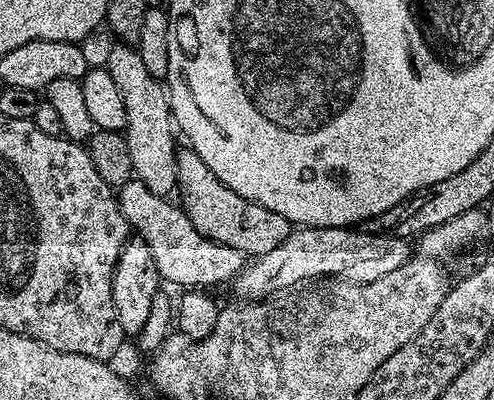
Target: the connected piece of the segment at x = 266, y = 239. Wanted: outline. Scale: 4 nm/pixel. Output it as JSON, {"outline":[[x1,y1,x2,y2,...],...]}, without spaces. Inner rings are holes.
{"outline":[[183,147,177,150,177,169,178,193,182,196,180,204,185,209,188,219,192,219,192,227,196,227,202,237,232,247,251,258,275,250,289,237,292,225,284,219,284,215,268,211,268,207,236,195,232,187,220,183,220,179,216,179,216,175,208,171,208,163,204,163,204,159,200,159,194,149]]}

